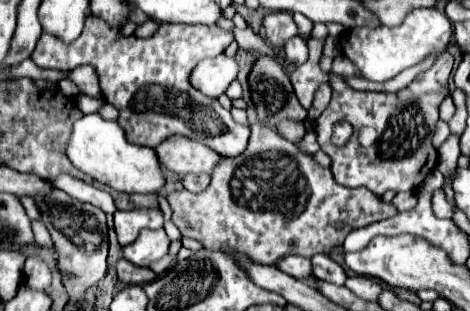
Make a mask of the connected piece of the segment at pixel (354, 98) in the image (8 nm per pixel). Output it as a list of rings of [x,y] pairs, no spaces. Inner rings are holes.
[[[444,53],[438,57],[432,69],[420,73],[408,87],[400,89],[398,93],[384,93],[384,91],[354,91],[344,83],[344,77],[330,73],[332,85],[332,101],[324,109],[324,113],[316,119],[314,131],[318,135],[320,149],[330,155],[332,175],[340,185],[356,187],[364,185],[378,197],[386,191],[416,191],[426,175],[436,169],[438,165],[438,151],[432,147],[432,137],[436,133],[438,123],[438,107],[448,95],[448,77],[454,65],[454,57]],[[346,119],[356,129],[354,135],[362,127],[372,125],[378,133],[378,139],[372,147],[360,147],[358,141],[346,145],[344,149],[336,149],[330,143],[332,125],[336,121]]]

